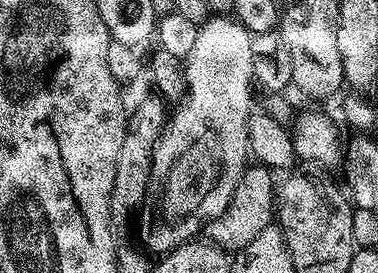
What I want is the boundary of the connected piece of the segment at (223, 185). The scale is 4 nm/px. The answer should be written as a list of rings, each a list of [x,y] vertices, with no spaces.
[[[212,16],[208,21],[199,23],[200,31],[198,37],[194,40],[194,48],[190,48],[187,59],[184,62],[184,79],[188,85],[188,89],[184,91],[183,98],[179,99],[176,111],[171,111],[170,117],[167,119],[164,132],[160,135],[160,139],[156,142],[156,147],[152,149],[152,171],[150,172],[150,184],[148,191],[144,197],[144,204],[138,211],[138,219],[140,218],[140,238],[139,241],[153,255],[165,256],[172,250],[177,250],[182,244],[199,239],[200,234],[208,225],[215,223],[225,213],[232,202],[235,189],[238,188],[240,181],[243,180],[245,171],[250,165],[250,151],[248,148],[248,121],[254,113],[252,106],[252,90],[254,91],[254,52],[252,51],[253,35],[249,34],[248,29],[241,22],[236,21],[232,16]]]

